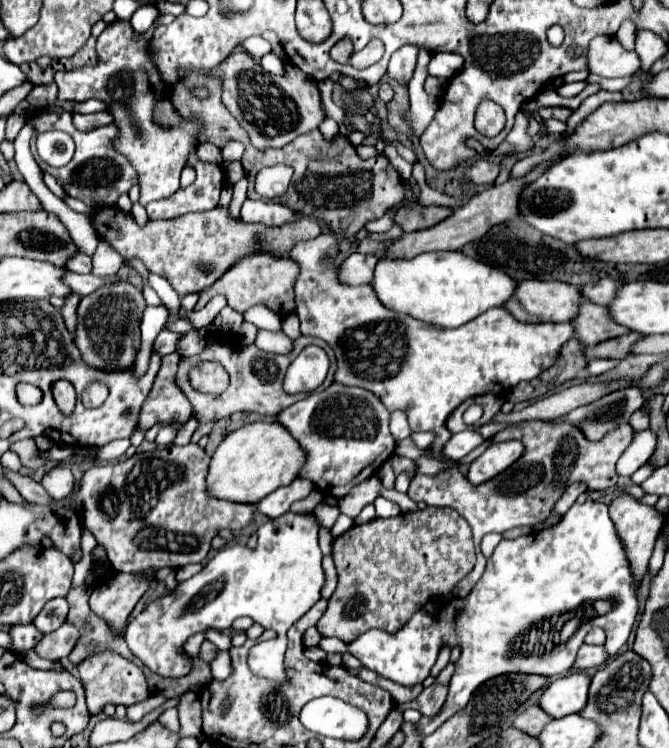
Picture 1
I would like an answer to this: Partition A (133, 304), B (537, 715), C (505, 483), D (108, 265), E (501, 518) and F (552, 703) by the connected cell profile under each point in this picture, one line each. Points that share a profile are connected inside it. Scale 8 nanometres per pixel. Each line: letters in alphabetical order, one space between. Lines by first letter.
A
B
C E
D
F

